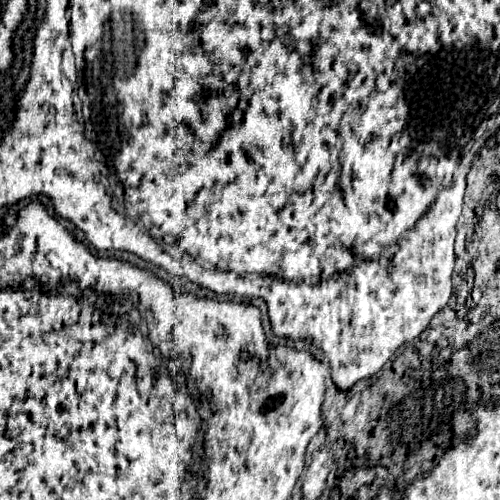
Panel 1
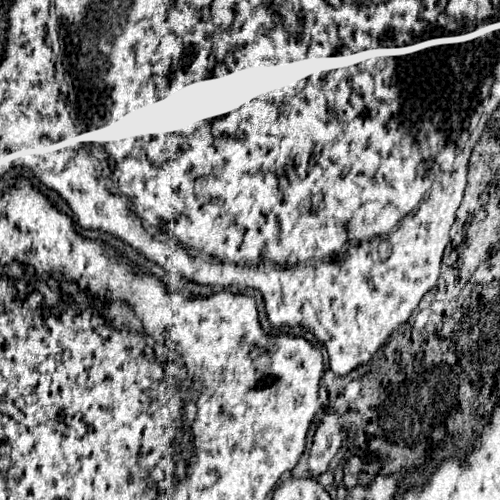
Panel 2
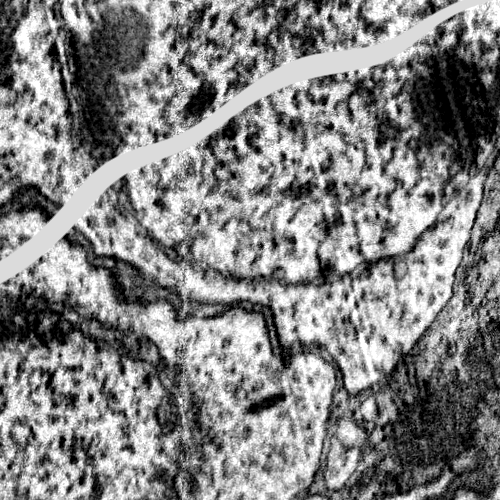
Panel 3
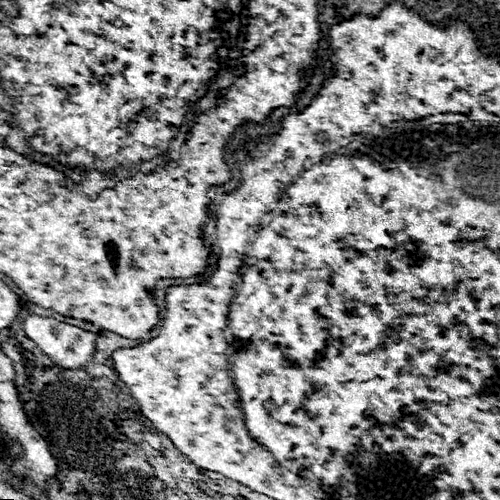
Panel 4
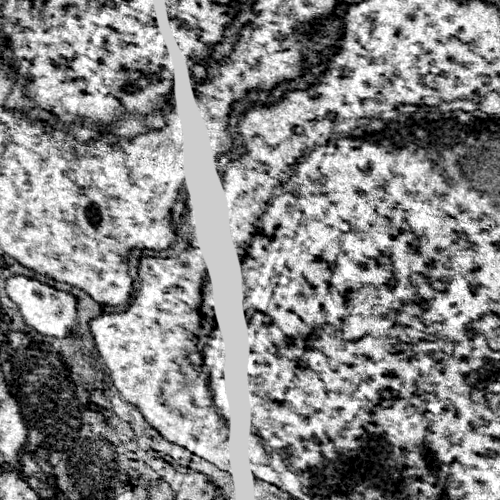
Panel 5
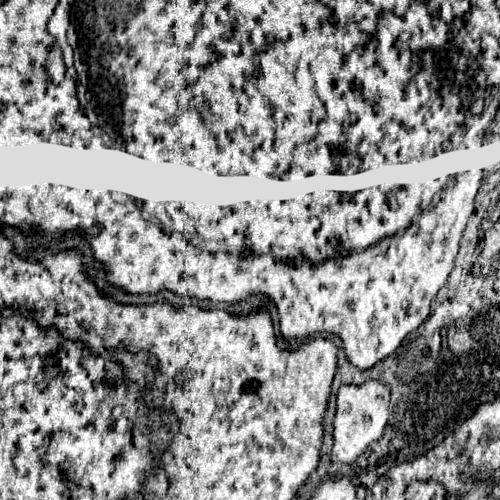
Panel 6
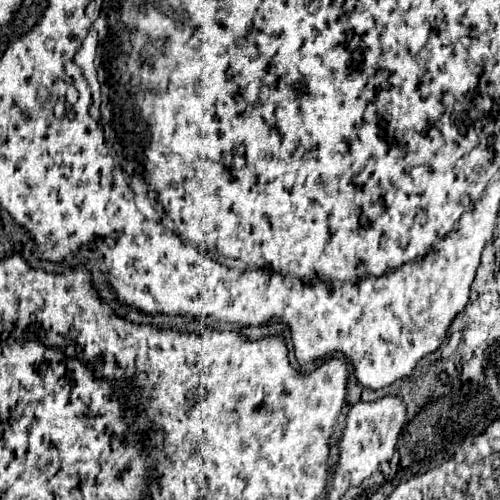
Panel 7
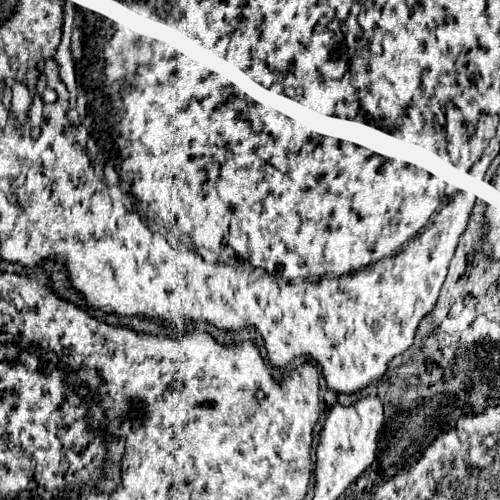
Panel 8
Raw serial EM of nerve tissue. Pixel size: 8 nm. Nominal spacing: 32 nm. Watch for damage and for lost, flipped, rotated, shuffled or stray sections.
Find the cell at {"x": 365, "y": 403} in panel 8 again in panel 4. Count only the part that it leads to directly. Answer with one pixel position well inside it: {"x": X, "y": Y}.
{"x": 66, "y": 346}

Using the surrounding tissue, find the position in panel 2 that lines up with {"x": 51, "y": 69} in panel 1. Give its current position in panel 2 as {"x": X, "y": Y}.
{"x": 32, "y": 42}

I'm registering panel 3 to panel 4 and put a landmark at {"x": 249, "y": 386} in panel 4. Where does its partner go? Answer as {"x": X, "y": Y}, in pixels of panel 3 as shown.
{"x": 366, "y": 253}

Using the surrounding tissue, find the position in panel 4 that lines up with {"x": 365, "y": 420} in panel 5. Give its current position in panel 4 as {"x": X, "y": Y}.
{"x": 380, "y": 438}

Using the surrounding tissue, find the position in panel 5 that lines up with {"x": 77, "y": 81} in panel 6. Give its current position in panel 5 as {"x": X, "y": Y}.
{"x": 433, "y": 109}

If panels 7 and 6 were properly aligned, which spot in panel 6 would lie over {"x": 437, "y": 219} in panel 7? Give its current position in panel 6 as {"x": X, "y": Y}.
{"x": 418, "y": 191}

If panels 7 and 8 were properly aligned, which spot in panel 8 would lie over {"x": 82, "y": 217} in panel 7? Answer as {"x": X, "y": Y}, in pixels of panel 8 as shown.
{"x": 55, "y": 220}

